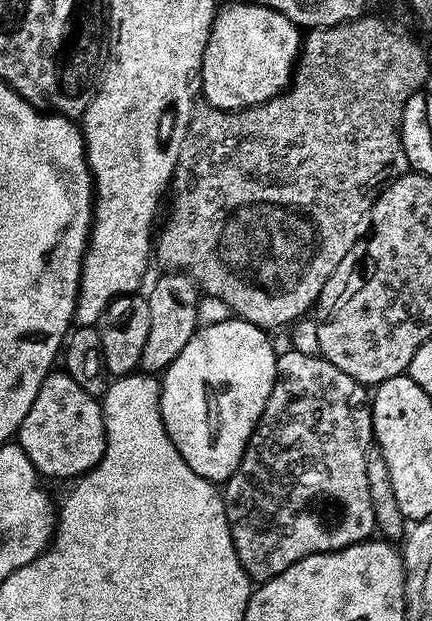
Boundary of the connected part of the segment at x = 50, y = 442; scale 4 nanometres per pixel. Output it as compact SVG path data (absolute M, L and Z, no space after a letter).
M55 370L44 385L40 385L40 393L36 393L36 401L32 401L32 409L28 409L28 417L24 417L16 441L24 453L28 453L39 476L47 480L77 480L98 466L106 448L101 402L80 389L65 370Z

